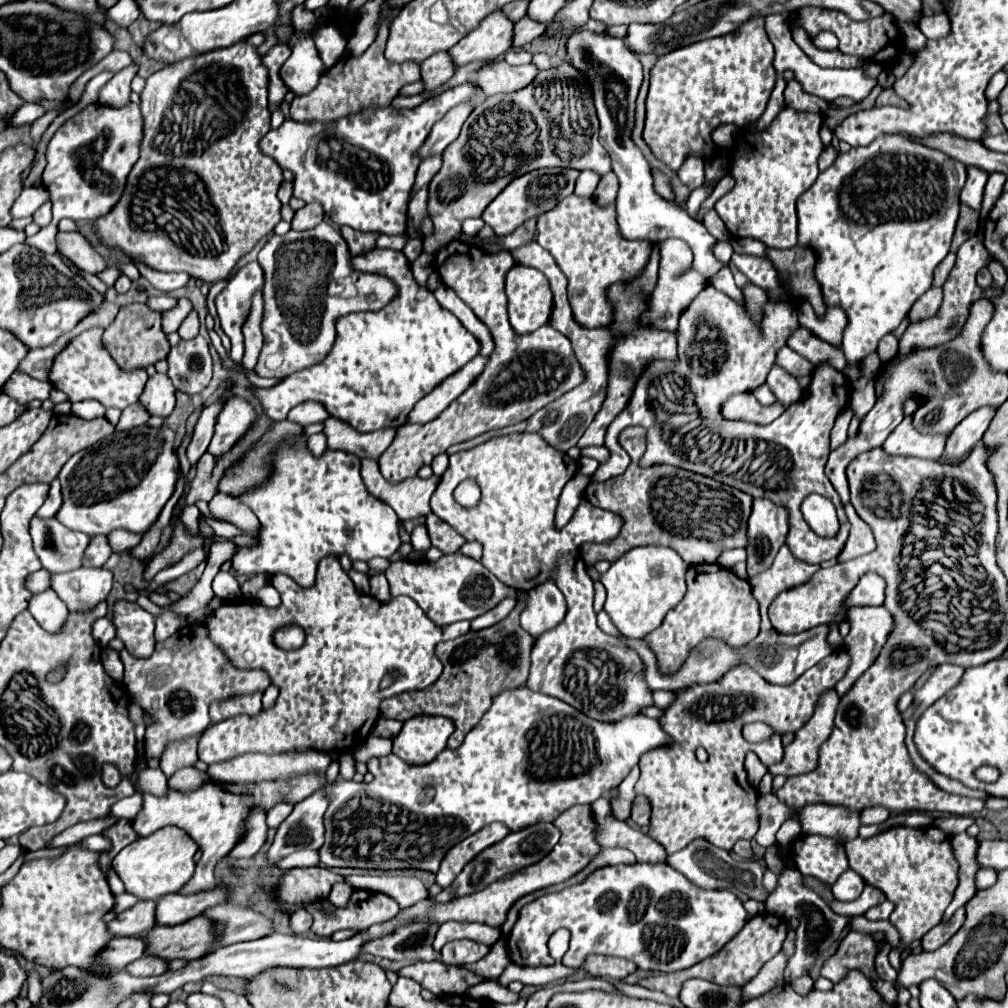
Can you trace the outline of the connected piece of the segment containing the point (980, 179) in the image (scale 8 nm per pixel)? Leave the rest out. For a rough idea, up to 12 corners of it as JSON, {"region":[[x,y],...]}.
{"region":[[968,166],[968,180],[960,200],[982,210],[988,172]]}

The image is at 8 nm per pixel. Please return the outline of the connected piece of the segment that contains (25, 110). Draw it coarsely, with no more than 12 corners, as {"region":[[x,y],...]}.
{"region":[[24,104],[14,114],[10,128],[32,124],[44,114],[38,104]]}

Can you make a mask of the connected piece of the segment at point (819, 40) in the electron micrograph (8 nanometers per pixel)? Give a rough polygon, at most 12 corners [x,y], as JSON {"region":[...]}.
{"region":[[820,32],[812,42],[822,50],[838,48],[832,32]]}

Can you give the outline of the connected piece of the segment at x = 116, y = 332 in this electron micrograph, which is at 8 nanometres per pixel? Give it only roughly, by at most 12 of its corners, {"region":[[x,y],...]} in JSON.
{"region":[[120,308],[102,342],[124,370],[148,368],[170,350],[160,312]]}

